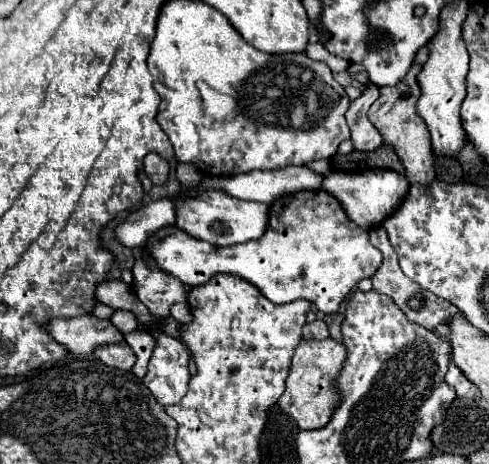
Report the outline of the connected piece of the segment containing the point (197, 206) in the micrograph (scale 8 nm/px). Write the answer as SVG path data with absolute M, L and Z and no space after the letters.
M206 191L202 195L190 195L176 203L176 225L188 235L208 241L212 245L236 245L252 239L260 239L268 227L268 205L254 201L238 201L224 191Z

